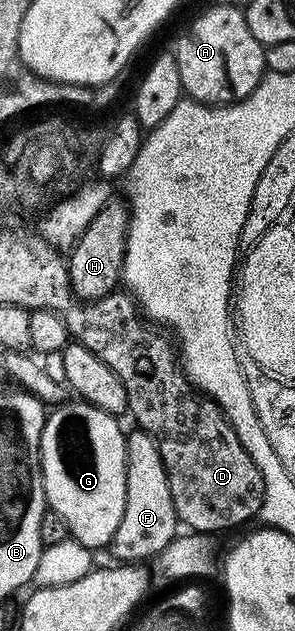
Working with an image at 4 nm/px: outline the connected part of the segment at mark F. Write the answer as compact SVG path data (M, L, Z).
M137 427L126 433L126 503L124 505L124 519L116 529L112 542L112 550L119 562L142 563L145 557L153 558L168 547L180 529L180 522L176 515L176 507L172 503L172 487L168 487L168 471L160 453L158 441Z

